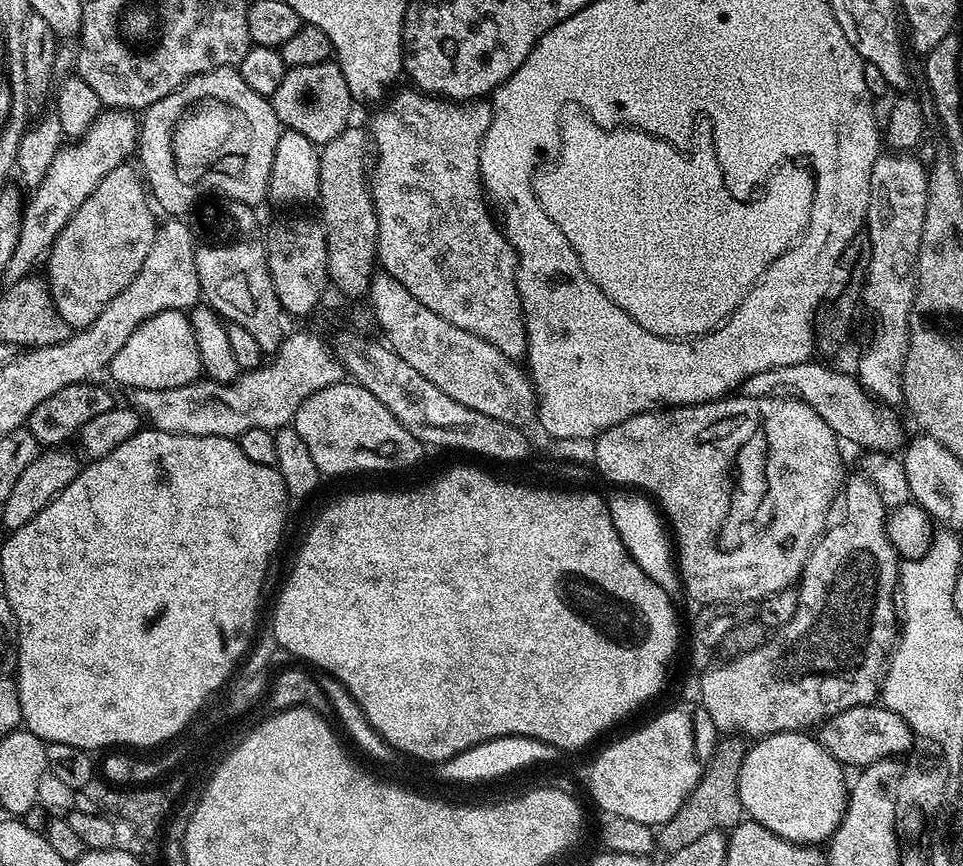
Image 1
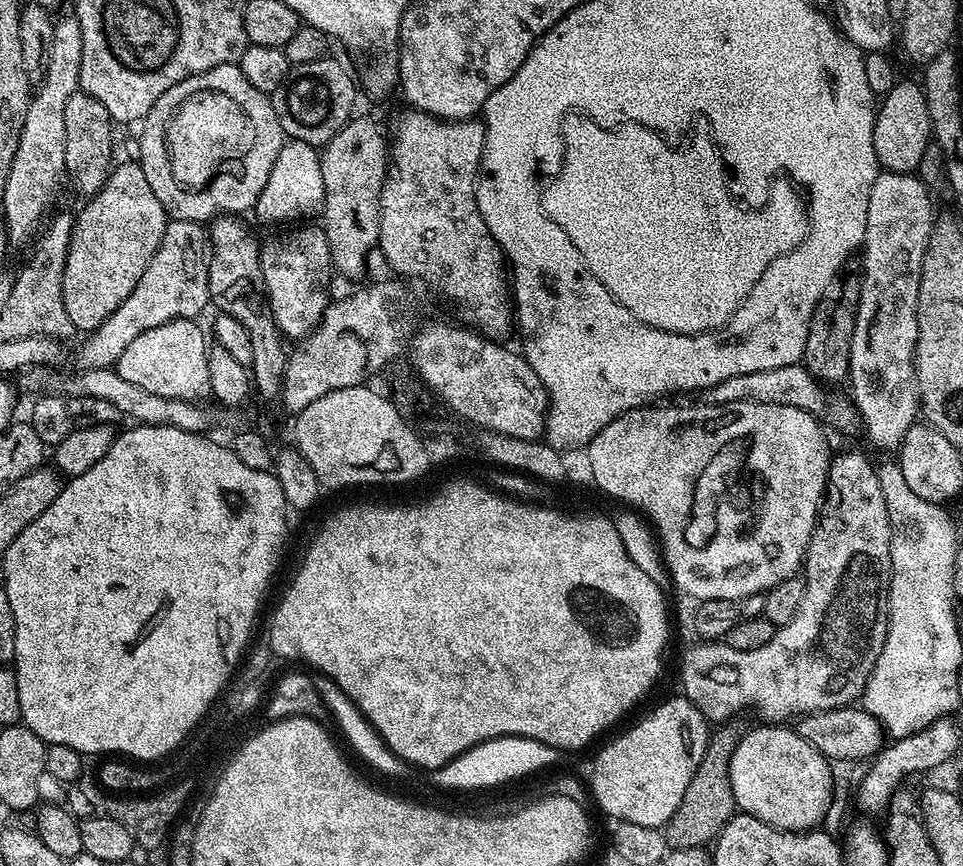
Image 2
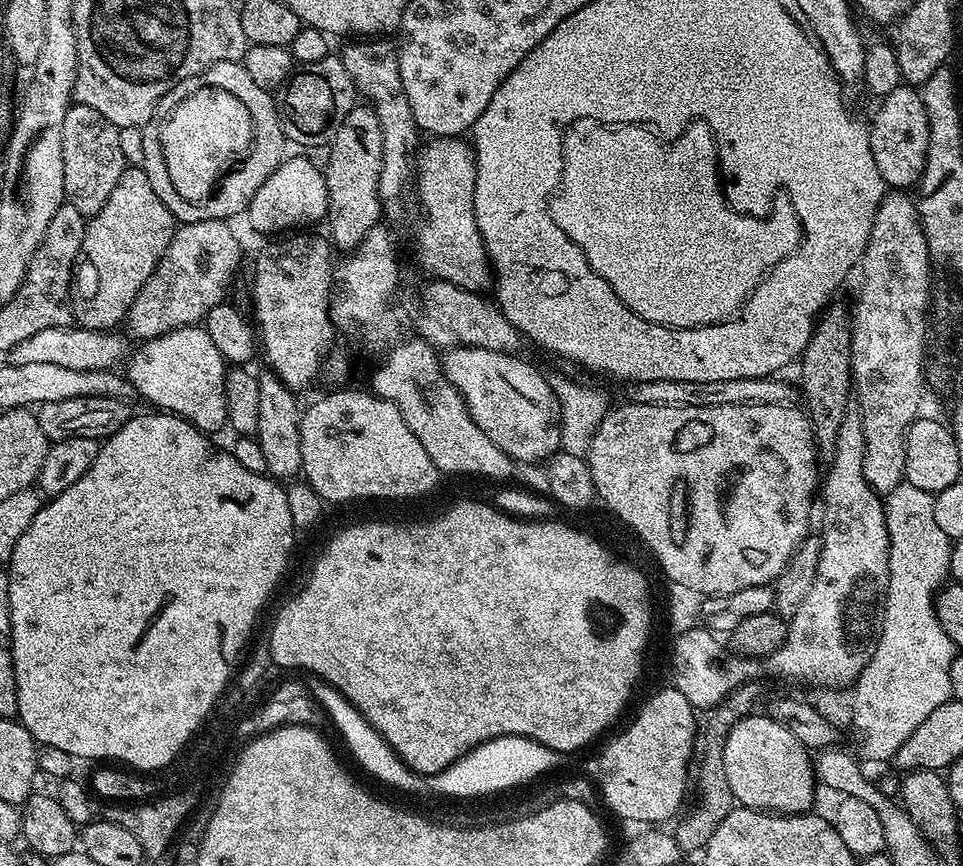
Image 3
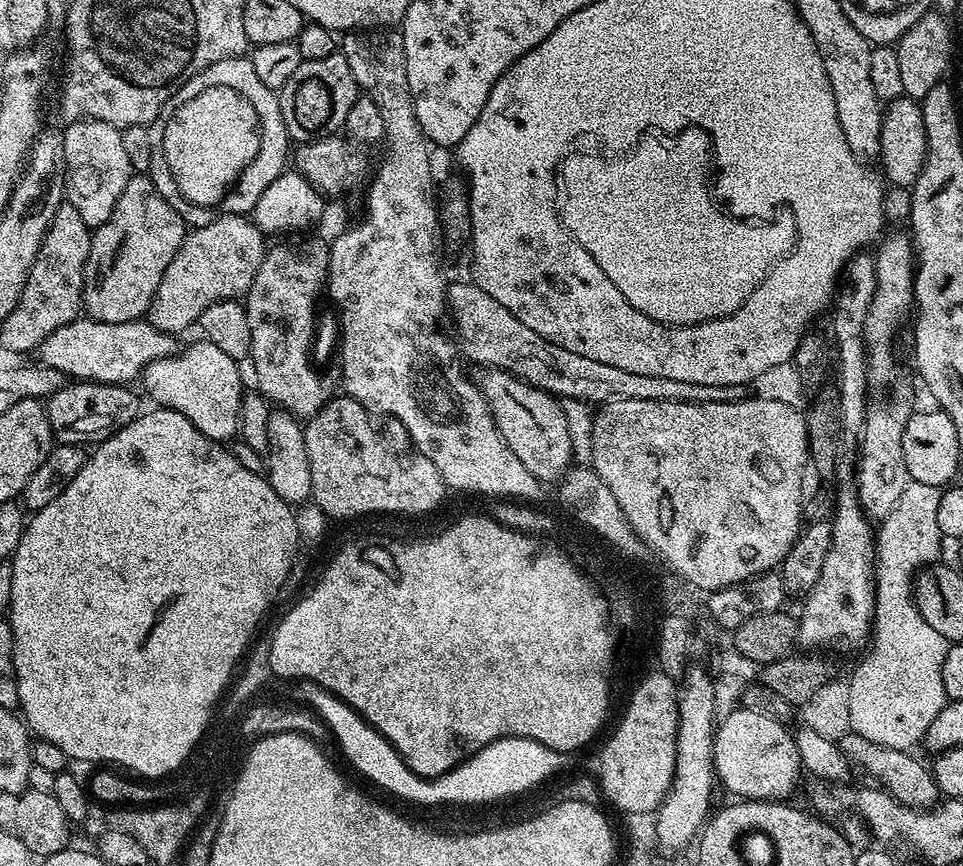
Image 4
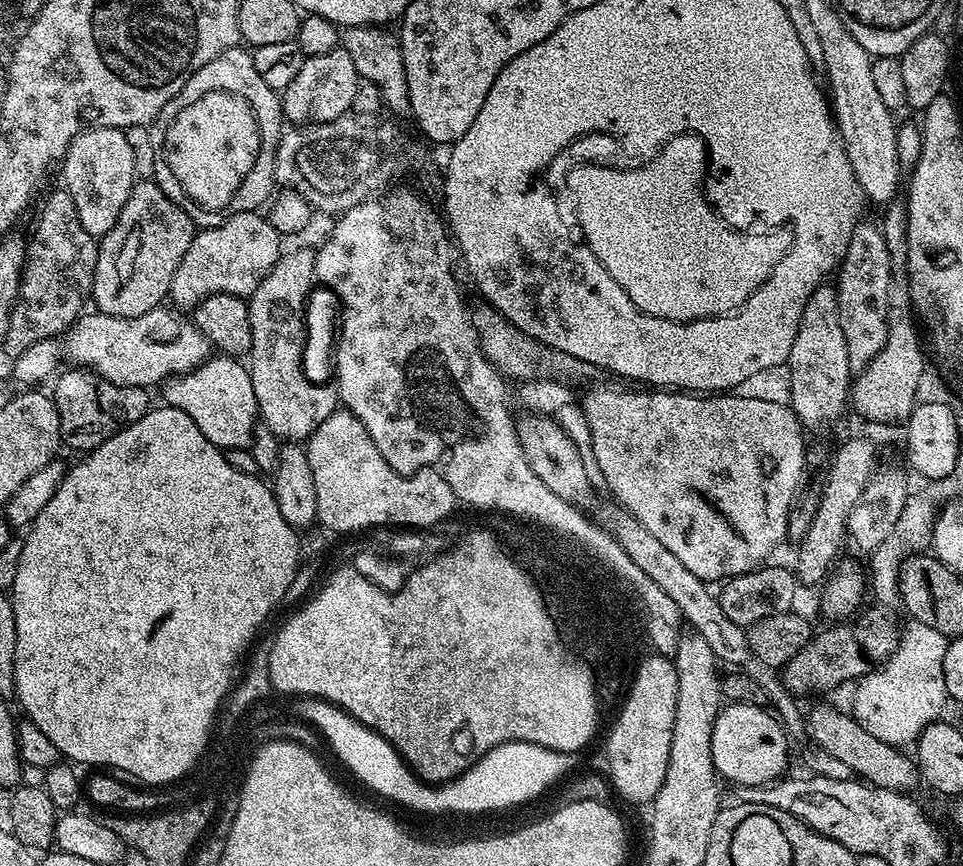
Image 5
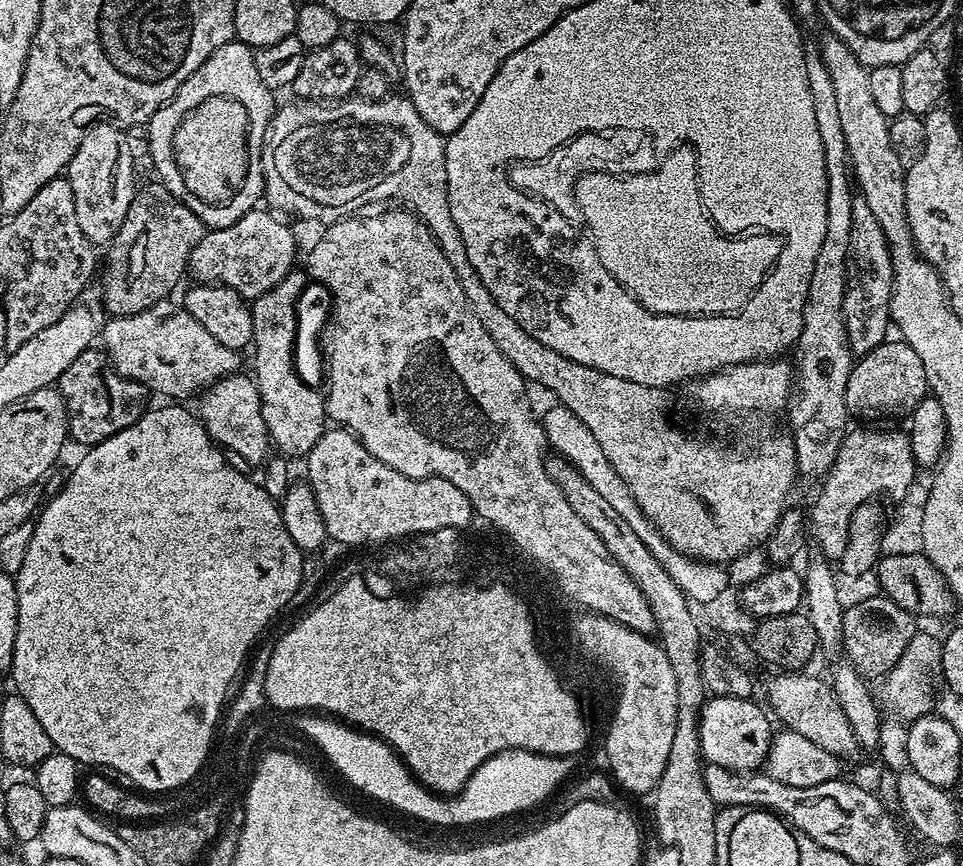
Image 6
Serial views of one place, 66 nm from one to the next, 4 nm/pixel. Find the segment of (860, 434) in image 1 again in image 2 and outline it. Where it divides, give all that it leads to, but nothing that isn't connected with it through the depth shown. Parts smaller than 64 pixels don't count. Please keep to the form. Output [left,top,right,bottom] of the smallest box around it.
[698,363,854,432]

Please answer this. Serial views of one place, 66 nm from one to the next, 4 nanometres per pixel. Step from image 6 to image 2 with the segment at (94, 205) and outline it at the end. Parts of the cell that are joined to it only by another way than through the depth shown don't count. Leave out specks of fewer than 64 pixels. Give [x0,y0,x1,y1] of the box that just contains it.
[64,90,114,198]

